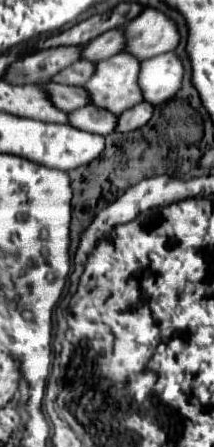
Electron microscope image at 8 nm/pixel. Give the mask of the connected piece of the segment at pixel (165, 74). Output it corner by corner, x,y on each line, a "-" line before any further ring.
175,52
159,54
151,60
141,62
139,88
143,88
143,100
159,106
175,96
181,88
183,66

